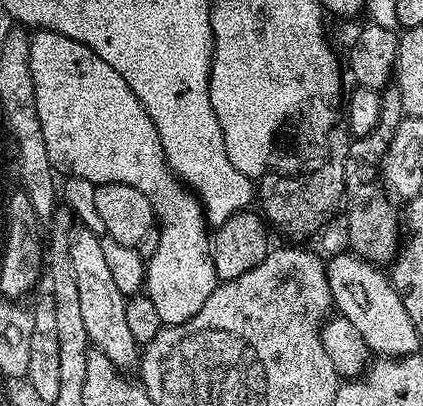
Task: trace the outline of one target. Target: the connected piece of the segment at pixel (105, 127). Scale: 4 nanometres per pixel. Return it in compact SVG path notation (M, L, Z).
M38 30L30 36L30 73L34 82L36 114L40 118L40 130L44 130L44 146L48 149L48 158L55 173L79 176L82 180L94 180L98 184L136 186L136 190L148 198L154 208L159 245L155 256L146 265L144 292L152 300L163 325L185 324L198 313L204 302L208 302L212 290L218 287L220 281L210 253L212 236L208 231L206 215L202 213L202 206L193 191L167 167L152 118L148 118L128 82L124 82L124 78L120 78L108 62L101 60L88 46L64 34Z

